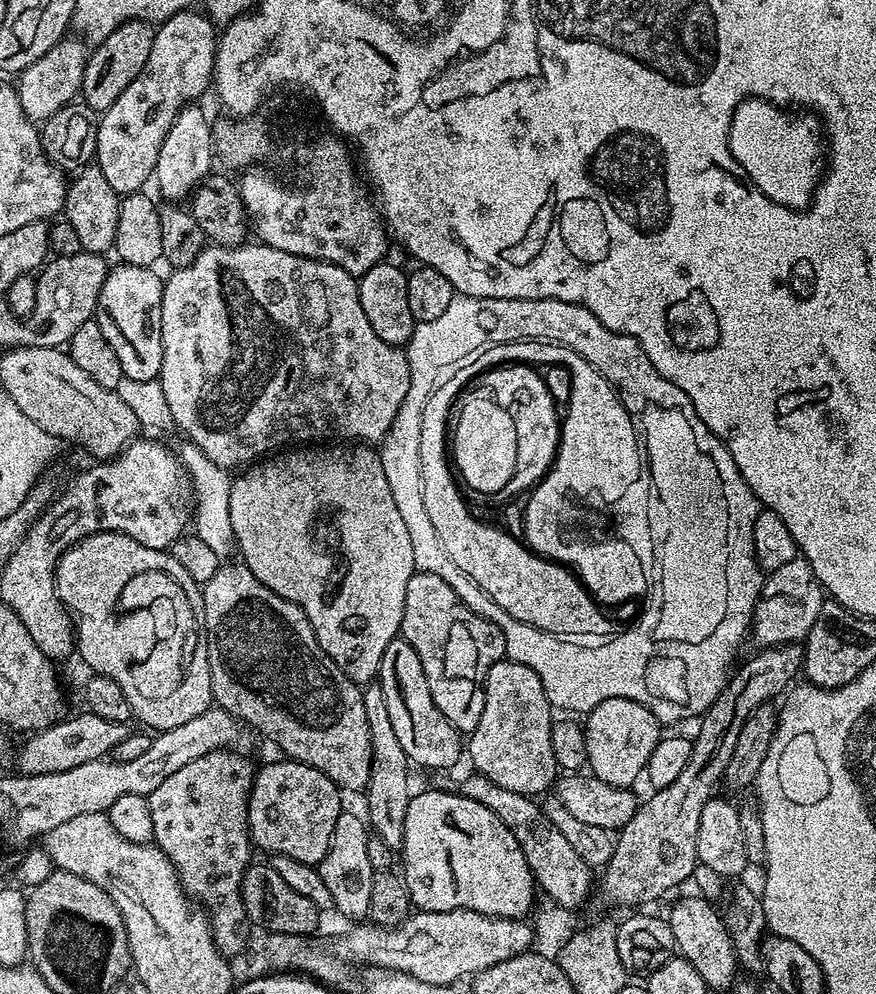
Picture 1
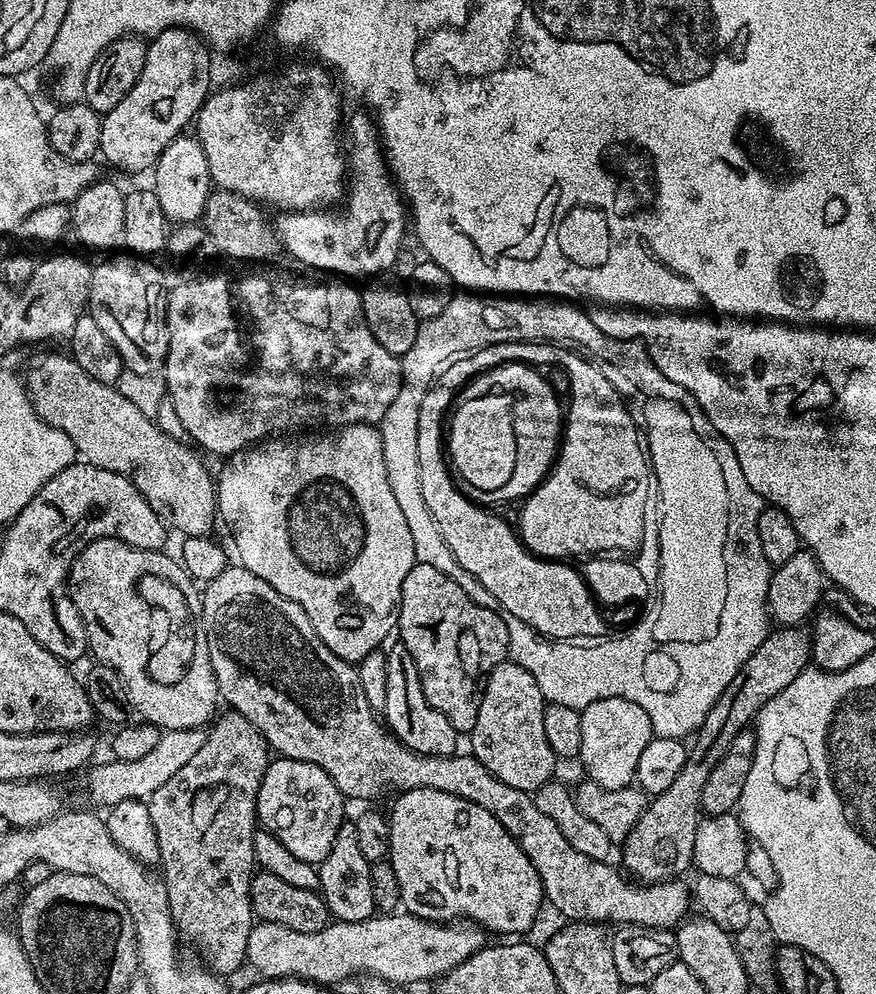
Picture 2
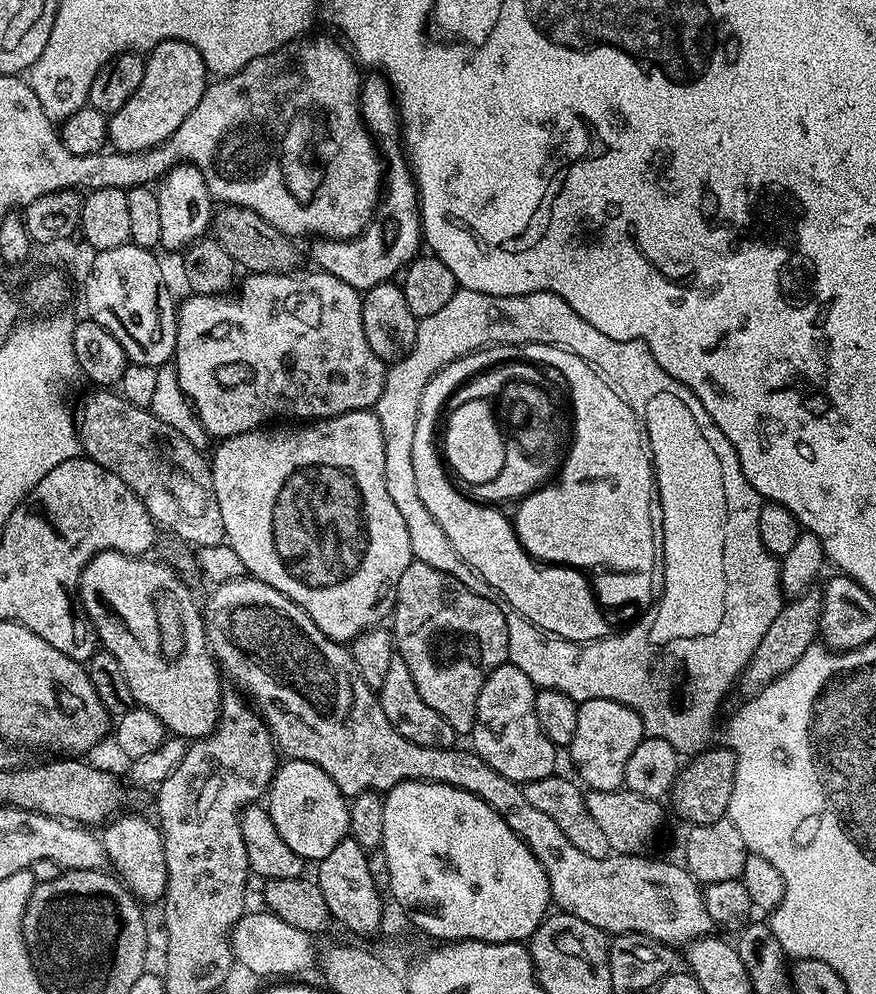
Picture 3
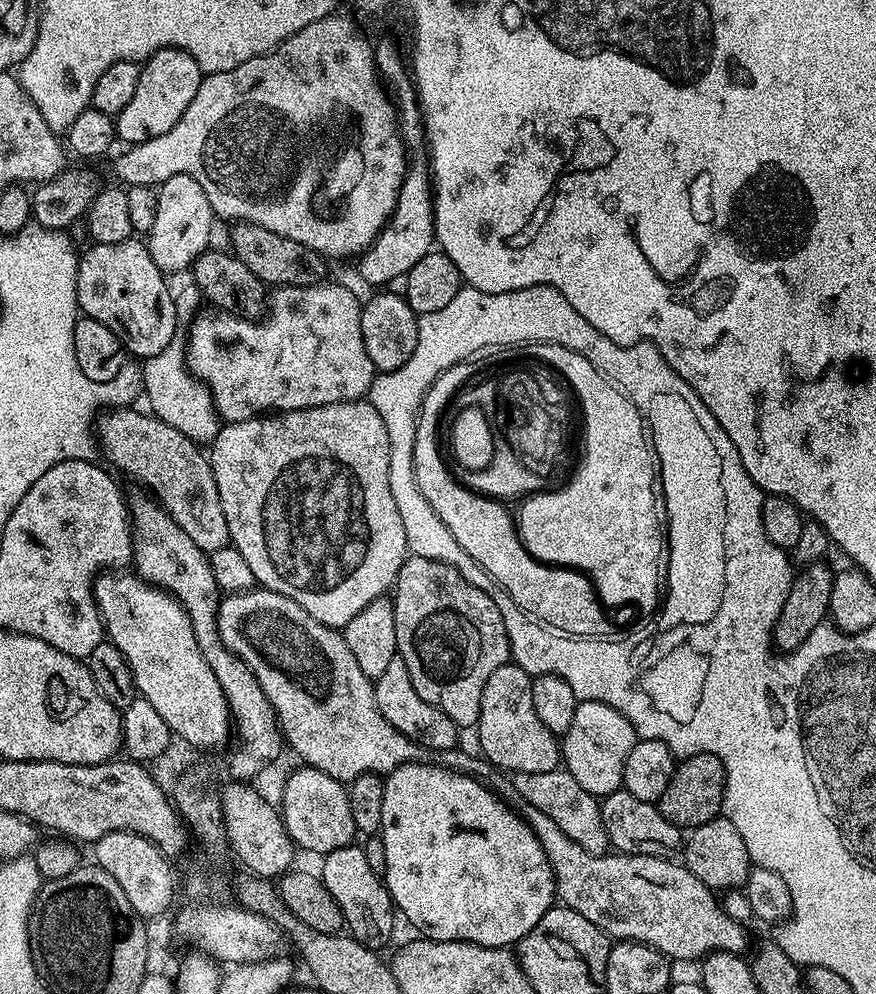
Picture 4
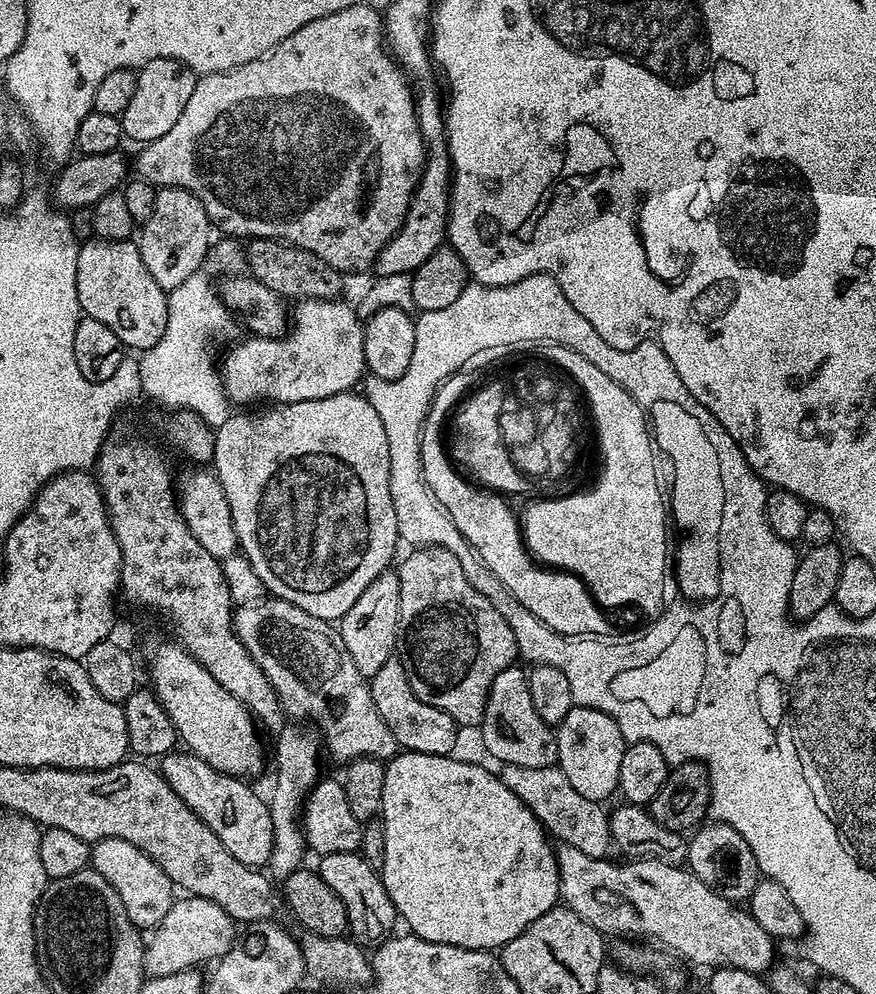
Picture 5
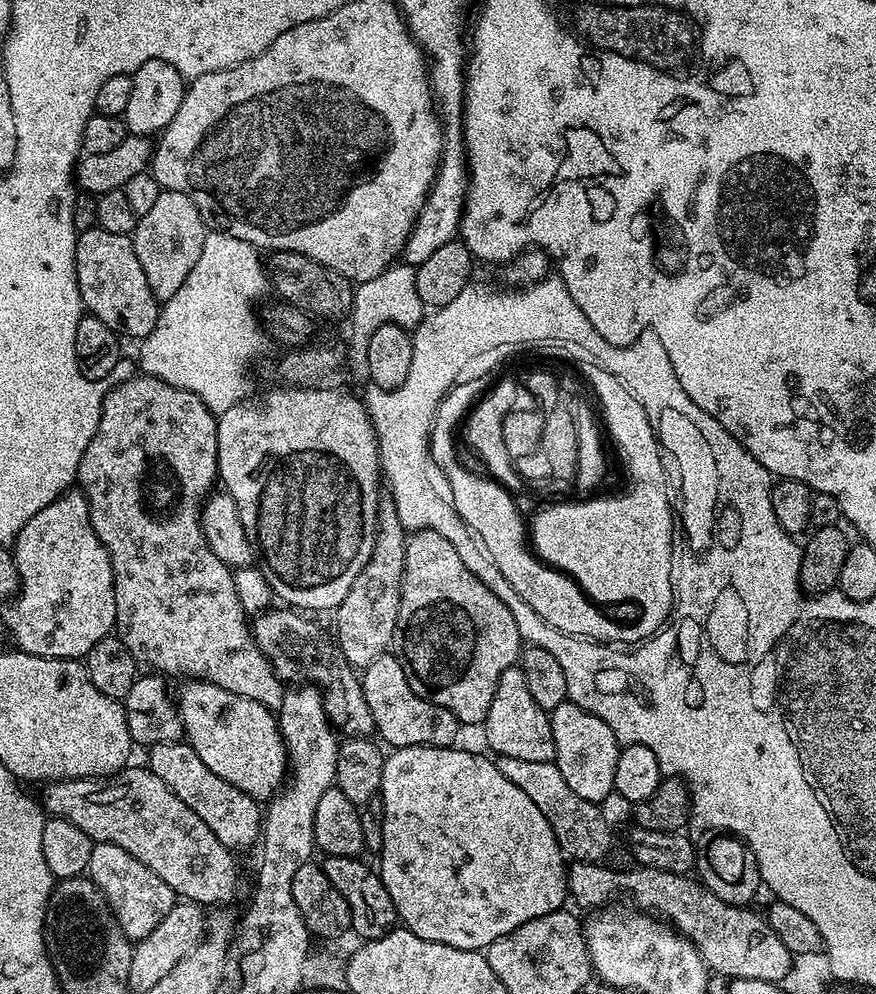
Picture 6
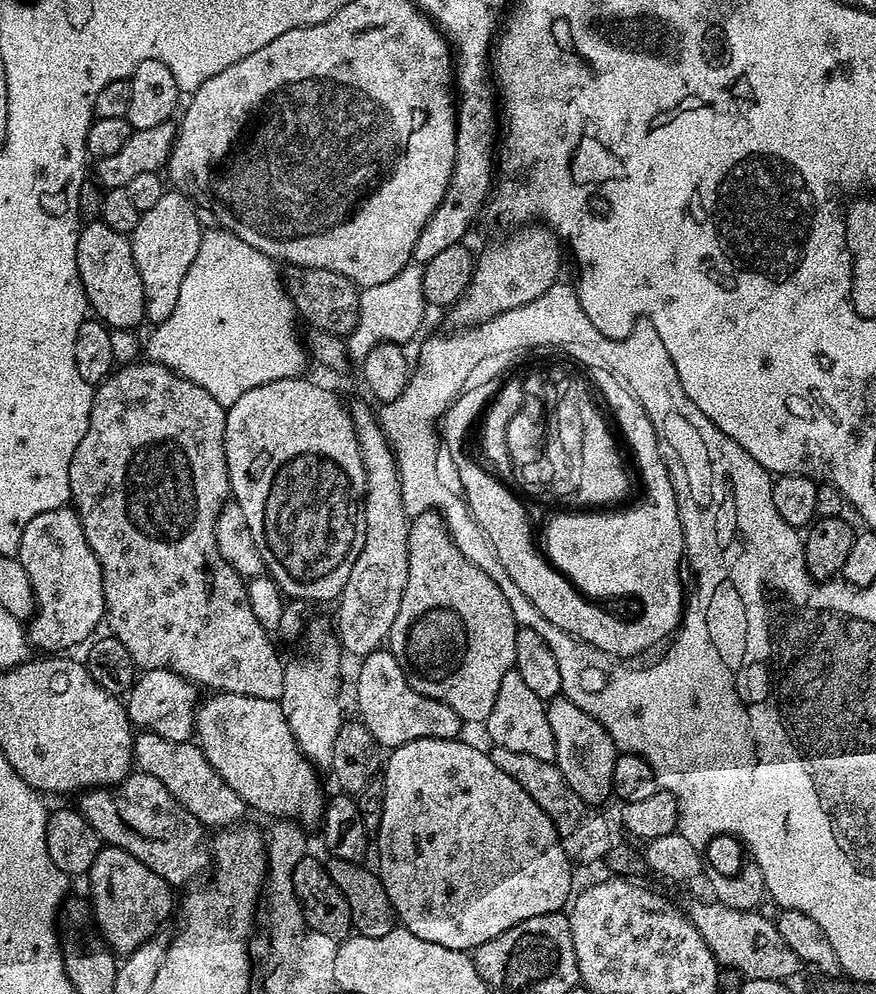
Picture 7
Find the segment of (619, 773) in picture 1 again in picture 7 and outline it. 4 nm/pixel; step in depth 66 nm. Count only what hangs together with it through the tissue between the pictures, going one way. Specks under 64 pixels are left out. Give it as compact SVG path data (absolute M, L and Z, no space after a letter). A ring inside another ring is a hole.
M563 694L547 701L550 730L554 730L554 750L556 769L566 778L566 786L578 794L586 803L593 806L604 806L612 796L612 779L614 762L618 755L616 743L606 734L602 725L586 710L578 710Z

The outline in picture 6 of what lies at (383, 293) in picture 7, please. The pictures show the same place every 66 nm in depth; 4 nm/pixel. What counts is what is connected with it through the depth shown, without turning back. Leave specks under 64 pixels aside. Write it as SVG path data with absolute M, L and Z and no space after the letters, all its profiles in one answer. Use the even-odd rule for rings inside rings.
M398 262L369 282L355 287L352 299L352 311L348 315L350 322L350 338L348 352L346 348L346 366L350 368L350 380L359 386L370 382L368 372L368 343L380 326L394 324L412 330L423 320L426 309L417 290L417 274L415 267Z

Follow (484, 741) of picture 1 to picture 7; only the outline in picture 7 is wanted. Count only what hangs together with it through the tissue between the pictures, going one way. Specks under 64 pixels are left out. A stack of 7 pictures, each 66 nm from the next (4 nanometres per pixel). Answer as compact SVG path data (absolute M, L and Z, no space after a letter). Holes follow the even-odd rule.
M516 671L507 672L494 706L490 709L490 718L486 721L486 729L491 742L497 748L514 750L517 754L530 754L533 758L542 758L542 762L553 762L556 759L554 750L554 730L550 730L550 718L545 701L538 698L526 687L522 674Z

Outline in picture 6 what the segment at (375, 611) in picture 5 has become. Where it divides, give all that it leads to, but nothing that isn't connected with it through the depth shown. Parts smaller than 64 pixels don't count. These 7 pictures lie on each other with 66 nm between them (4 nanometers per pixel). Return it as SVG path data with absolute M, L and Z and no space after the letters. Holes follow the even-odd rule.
M390 498L381 499L376 519L374 550L366 566L362 566L362 574L354 578L350 594L346 594L346 598L334 612L334 640L340 653L348 659L353 669L363 670L370 662L374 662L374 658L389 651L398 622L405 558L406 533L402 522L398 522L398 510L394 510L394 502Z

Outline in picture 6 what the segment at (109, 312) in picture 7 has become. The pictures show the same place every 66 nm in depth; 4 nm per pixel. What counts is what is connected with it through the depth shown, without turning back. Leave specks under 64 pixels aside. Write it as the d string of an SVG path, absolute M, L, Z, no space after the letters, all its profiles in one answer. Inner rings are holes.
M89 226L85 232L83 229L76 238L76 277L87 315L98 318L98 322L106 322L117 336L129 336L133 342L139 342L152 333L160 317L161 305L150 290L150 282L146 282L146 270L142 270L142 262L138 262L138 254L134 254L131 236L110 234L110 230L95 226Z

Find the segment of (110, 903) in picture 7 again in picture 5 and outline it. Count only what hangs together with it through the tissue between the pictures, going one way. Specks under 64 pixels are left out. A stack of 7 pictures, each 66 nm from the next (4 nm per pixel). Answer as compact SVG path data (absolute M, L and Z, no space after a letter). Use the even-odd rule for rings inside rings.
M122 838L95 841L90 848L90 867L102 874L102 878L106 878L106 882L110 882L114 890L118 890L118 898L122 898L122 906L126 906L126 914L130 914L130 922L134 922L137 928L155 929L162 918L166 918L174 899L173 882L166 878L162 866L158 866L154 858L138 850L138 846L122 842Z

